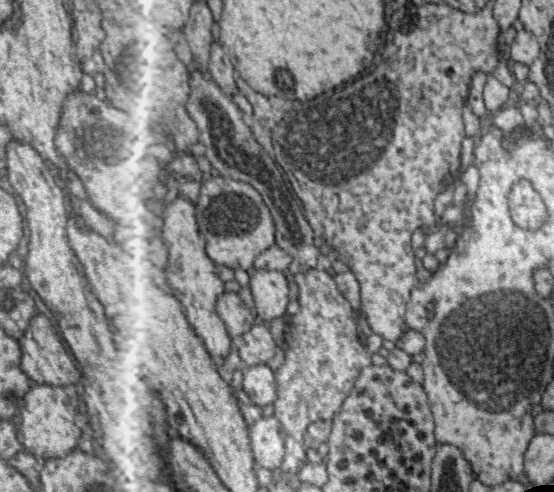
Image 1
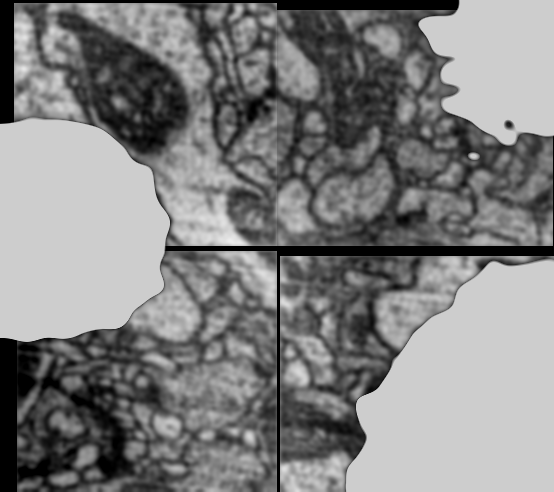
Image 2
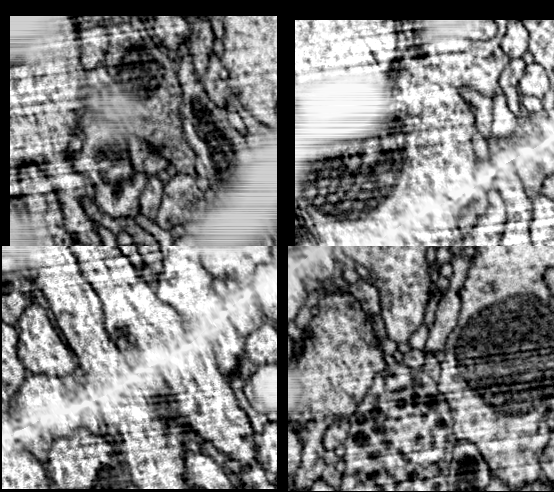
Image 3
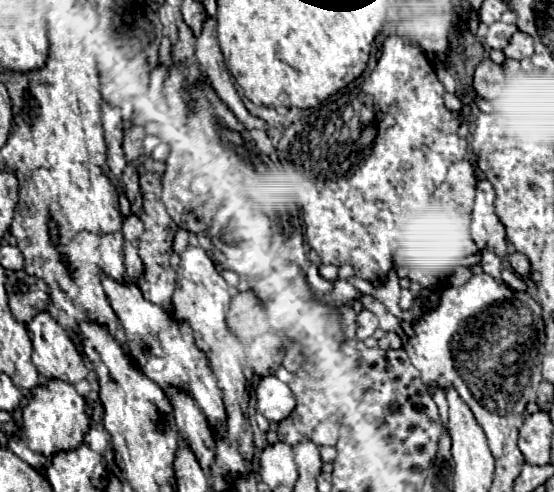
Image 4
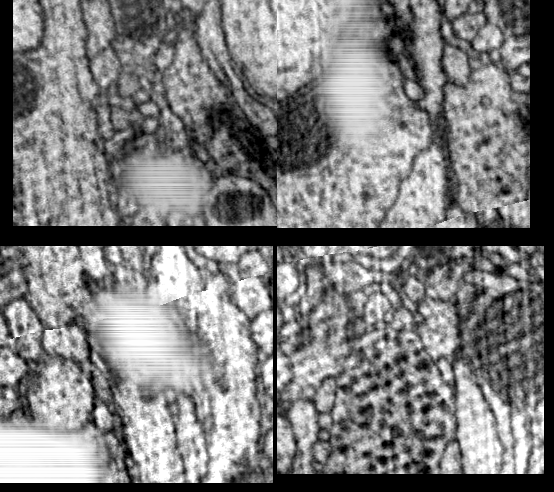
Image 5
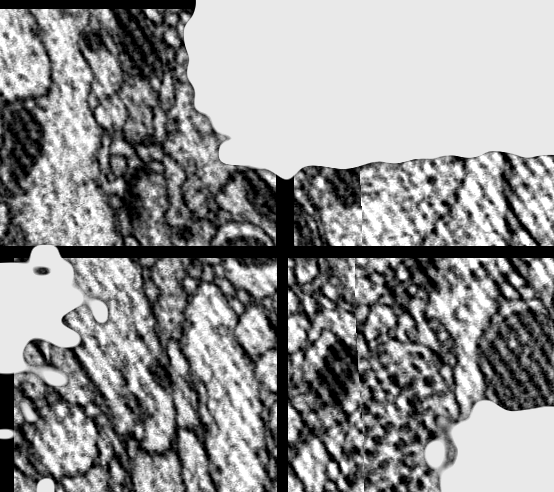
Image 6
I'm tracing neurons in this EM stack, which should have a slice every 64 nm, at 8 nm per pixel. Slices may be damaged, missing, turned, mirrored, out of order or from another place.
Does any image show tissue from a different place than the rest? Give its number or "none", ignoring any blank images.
2

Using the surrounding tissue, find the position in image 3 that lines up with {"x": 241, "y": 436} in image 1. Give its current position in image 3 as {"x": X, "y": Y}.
{"x": 248, "y": 440}

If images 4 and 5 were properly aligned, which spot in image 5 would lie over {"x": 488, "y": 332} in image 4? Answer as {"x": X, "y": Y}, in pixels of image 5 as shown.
{"x": 498, "y": 318}

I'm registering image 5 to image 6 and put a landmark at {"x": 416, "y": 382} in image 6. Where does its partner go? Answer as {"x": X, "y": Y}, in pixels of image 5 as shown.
{"x": 411, "y": 367}

